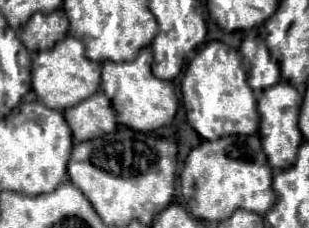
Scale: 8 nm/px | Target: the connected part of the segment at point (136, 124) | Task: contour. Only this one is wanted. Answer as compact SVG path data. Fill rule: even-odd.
M143 48L139 56L131 62L103 62L103 80L101 80L101 90L107 94L111 100L115 112L117 112L117 122L123 126L129 126L133 130L141 132L151 132L161 126L169 126L175 118L177 112L177 96L173 90L173 84L169 80L159 80L151 72L153 64L153 52L151 48Z

